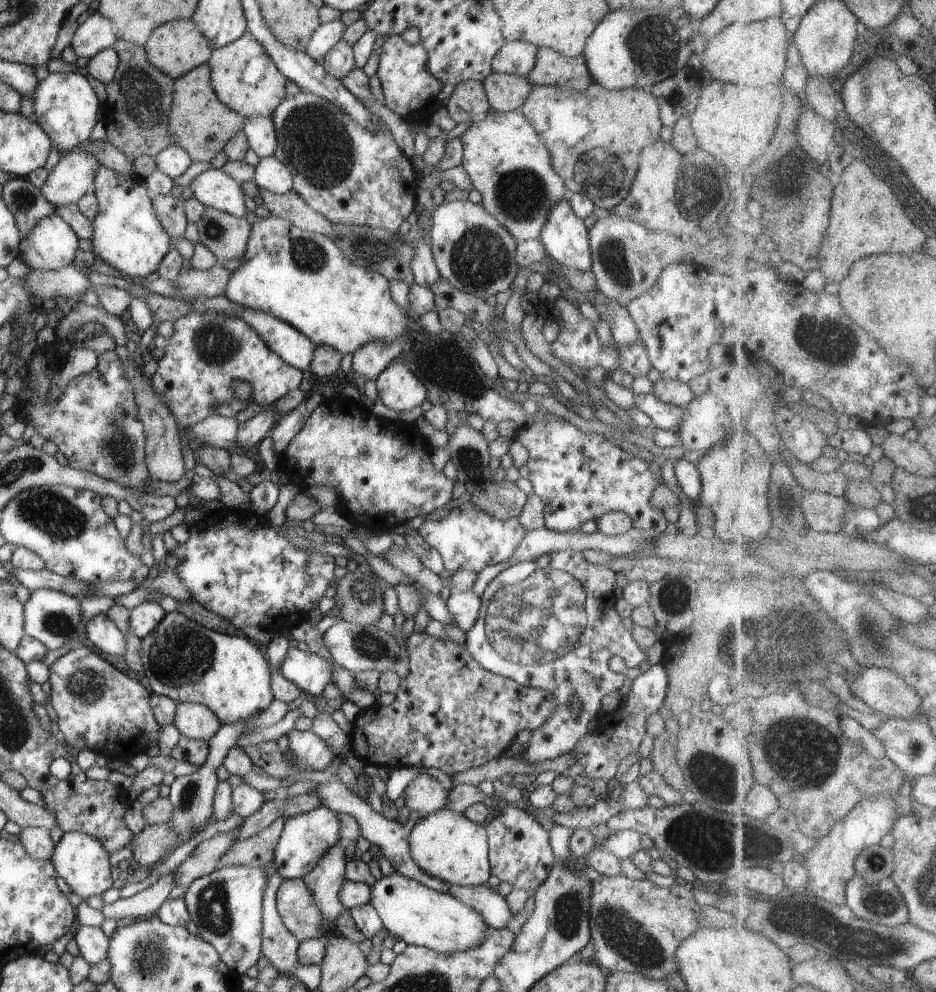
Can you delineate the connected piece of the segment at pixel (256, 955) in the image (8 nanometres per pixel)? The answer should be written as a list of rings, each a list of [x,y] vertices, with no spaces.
[[[227,866],[213,870],[187,887],[181,898],[188,907],[190,920],[196,924],[199,936],[216,948],[228,968],[239,975],[245,974],[263,956],[262,900],[268,888],[268,874],[258,867]]]

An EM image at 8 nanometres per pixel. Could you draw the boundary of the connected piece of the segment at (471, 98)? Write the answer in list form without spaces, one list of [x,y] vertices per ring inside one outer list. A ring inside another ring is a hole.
[[[472,80],[456,85],[444,106],[456,124],[470,122],[474,116],[485,115],[491,108],[483,84]]]

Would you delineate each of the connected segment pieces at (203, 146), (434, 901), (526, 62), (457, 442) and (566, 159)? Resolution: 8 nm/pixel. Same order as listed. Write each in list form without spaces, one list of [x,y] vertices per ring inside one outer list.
[[[208,64],[192,68],[190,72],[174,79],[172,106],[168,114],[168,132],[174,136],[193,162],[210,162],[224,148],[224,145],[240,130],[243,130],[247,118],[224,106],[212,86]]]
[[[398,873],[385,876],[371,886],[370,904],[380,915],[383,927],[408,945],[432,949],[436,954],[458,954],[478,948],[488,934],[488,924],[478,910],[448,893],[424,886]]]
[[[505,41],[491,62],[494,73],[528,76],[534,68],[538,47],[522,41]]]
[[[460,425],[448,438],[446,449],[450,453],[450,461],[456,467],[457,481],[465,486],[470,493],[470,504],[478,506],[486,514],[508,522],[510,518],[518,518],[527,501],[527,495],[512,481],[506,479],[502,482],[491,480],[493,471],[489,463],[491,455],[488,453],[488,444],[484,435],[469,425]]]
[[[597,82],[583,91],[553,86],[534,86],[520,112],[536,129],[544,146],[551,153],[551,164],[556,174],[562,176],[568,193],[582,194],[590,198],[595,206],[611,211],[624,200],[639,168],[639,154],[643,148],[652,146],[660,139],[662,121],[660,105],[648,90],[627,88],[608,90]]]

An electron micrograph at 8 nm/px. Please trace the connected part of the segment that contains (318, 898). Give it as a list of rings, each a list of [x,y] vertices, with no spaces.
[[[338,840],[338,844],[332,846],[322,858],[316,862],[316,868],[306,873],[303,878],[316,902],[316,906],[322,912],[322,918],[328,924],[334,924],[340,916],[340,912],[349,910],[340,902],[339,892],[345,881],[345,866],[347,863],[344,856],[346,842]]]

